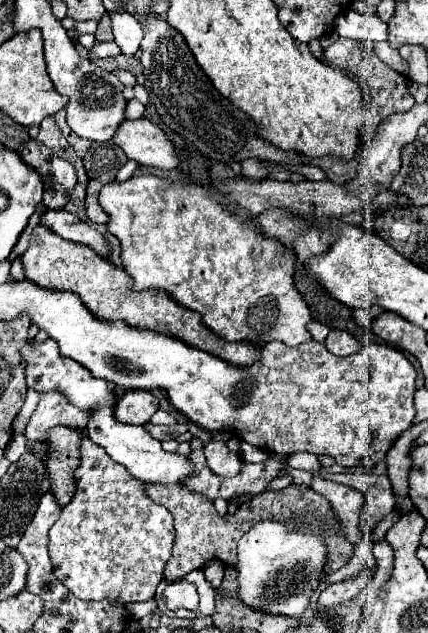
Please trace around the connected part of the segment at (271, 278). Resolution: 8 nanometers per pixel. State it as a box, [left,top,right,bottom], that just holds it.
[99,170,311,346]

